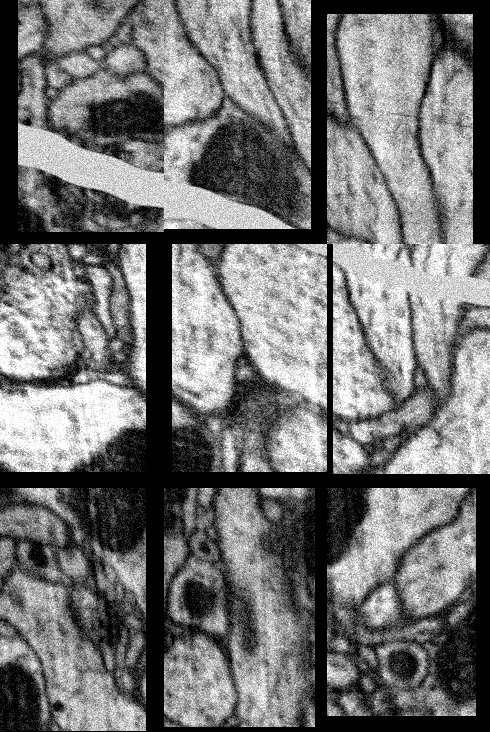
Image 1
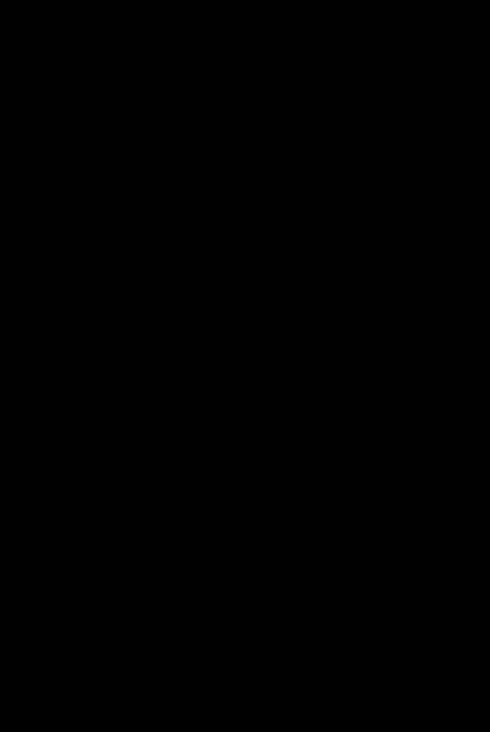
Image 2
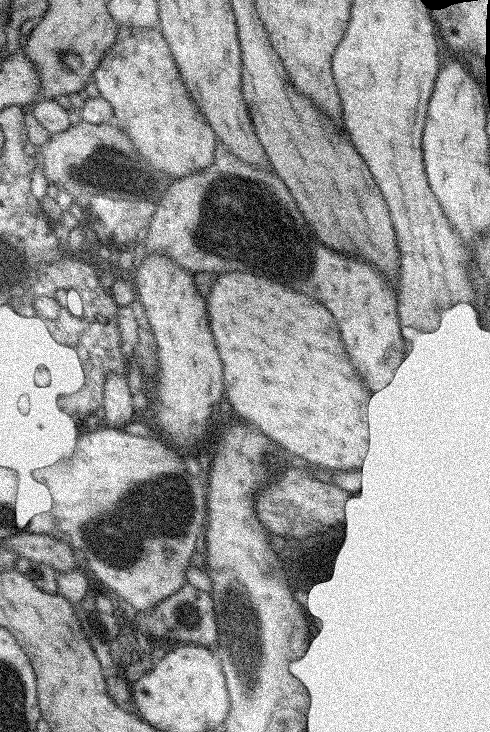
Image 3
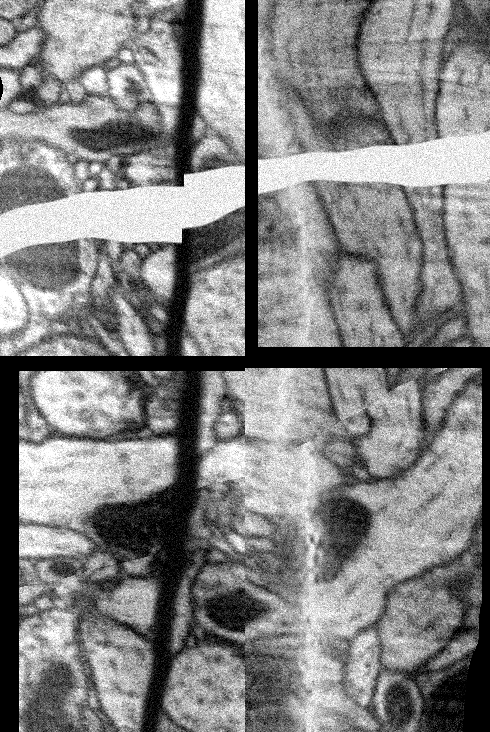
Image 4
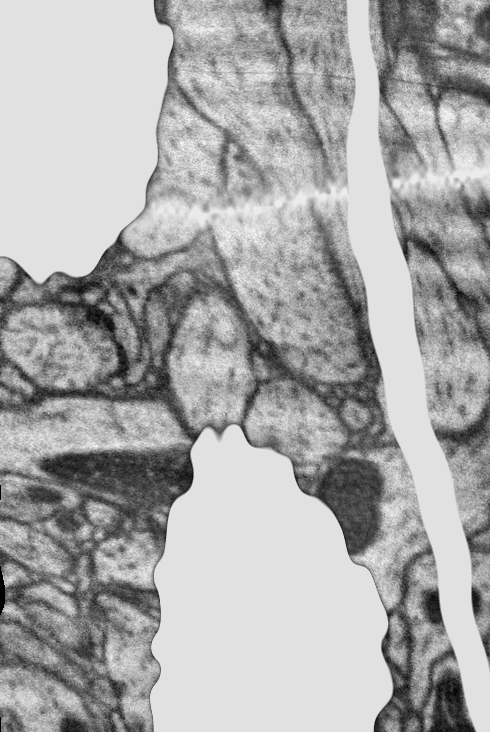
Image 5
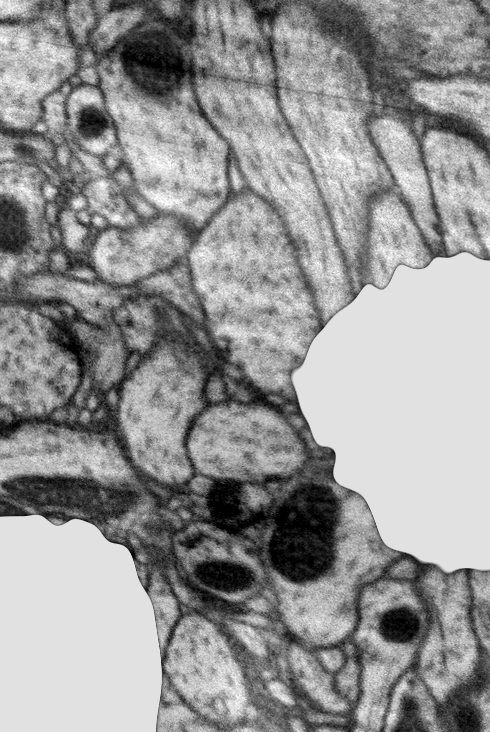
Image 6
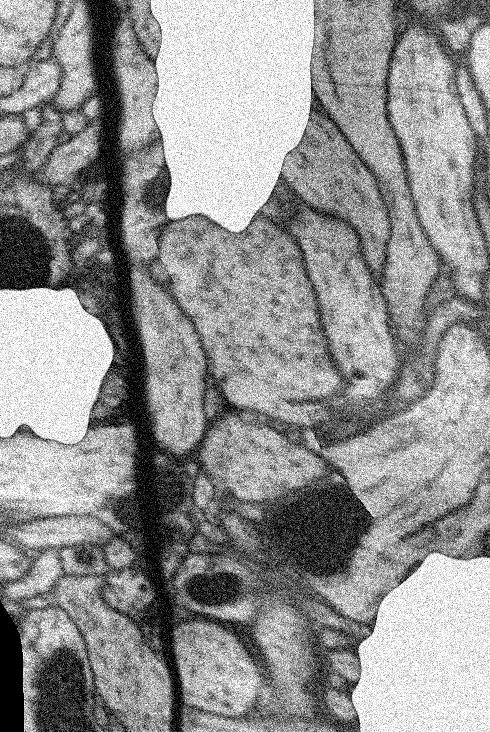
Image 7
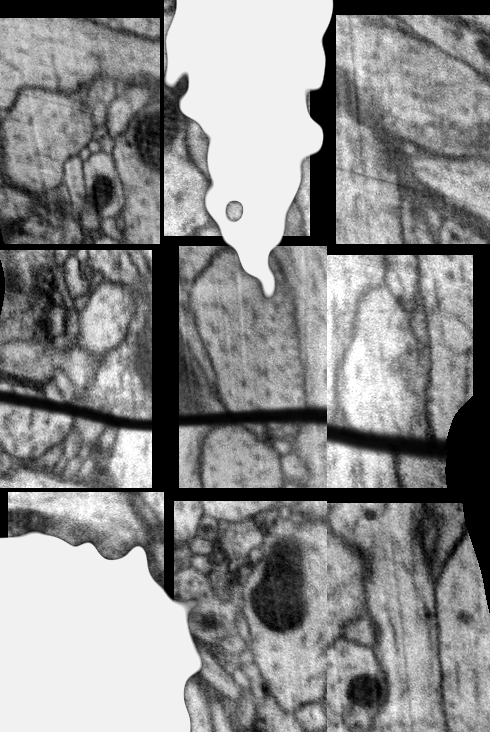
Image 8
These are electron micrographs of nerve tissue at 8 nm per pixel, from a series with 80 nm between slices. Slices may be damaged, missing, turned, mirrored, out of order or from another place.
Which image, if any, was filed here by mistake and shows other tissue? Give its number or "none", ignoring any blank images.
none

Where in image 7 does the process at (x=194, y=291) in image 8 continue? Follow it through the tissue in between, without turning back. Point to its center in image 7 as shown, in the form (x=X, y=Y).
(x=254, y=318)

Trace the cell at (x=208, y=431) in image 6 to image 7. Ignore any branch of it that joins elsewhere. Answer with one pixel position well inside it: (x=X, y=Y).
(x=254, y=463)

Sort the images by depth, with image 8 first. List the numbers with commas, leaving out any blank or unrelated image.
8, 6, 5, 4, 7, 1, 3

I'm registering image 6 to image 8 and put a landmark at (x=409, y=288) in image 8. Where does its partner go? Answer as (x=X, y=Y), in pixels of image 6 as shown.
(x=423, y=208)

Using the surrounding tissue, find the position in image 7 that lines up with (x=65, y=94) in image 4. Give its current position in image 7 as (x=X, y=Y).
(x=67, y=133)

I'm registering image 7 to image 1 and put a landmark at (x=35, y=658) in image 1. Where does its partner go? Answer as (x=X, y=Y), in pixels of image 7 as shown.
(x=83, y=636)

